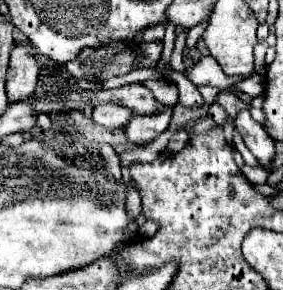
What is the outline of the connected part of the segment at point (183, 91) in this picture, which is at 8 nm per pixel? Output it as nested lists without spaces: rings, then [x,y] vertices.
[[[168,68],[164,70],[164,78],[172,80],[176,86],[178,86],[178,94],[180,94],[180,104],[184,104],[186,108],[200,108],[204,104],[198,88],[184,76],[184,74],[176,74],[176,72],[170,72]]]

